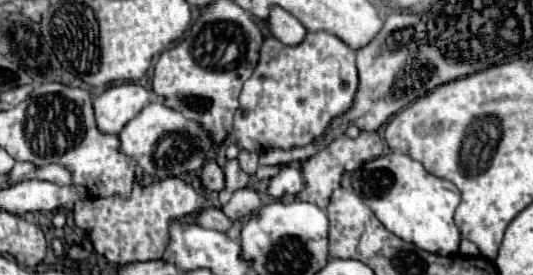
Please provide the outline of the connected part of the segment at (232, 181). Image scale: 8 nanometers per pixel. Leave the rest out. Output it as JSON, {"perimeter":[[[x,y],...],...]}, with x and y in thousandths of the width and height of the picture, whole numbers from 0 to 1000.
{"perimeter":[[[445,578],[426,585],[426,600],[422,600],[418,622],[422,622],[422,687],[411,695],[411,731],[415,731],[415,745],[422,745],[445,687],[467,680],[467,658],[471,658],[467,636],[448,607],[448,585],[445,585]]]}

